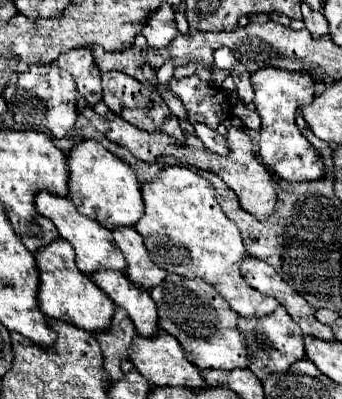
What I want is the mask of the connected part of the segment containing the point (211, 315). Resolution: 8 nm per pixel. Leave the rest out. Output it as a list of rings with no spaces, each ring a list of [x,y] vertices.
[[[167,274],[157,288],[149,290],[149,296],[157,304],[159,328],[179,340],[187,360],[199,370],[233,370],[249,366],[245,340],[237,332],[237,316],[235,312],[229,312],[229,306],[221,300],[221,296],[217,296],[217,290],[209,288],[209,284],[197,278]]]

